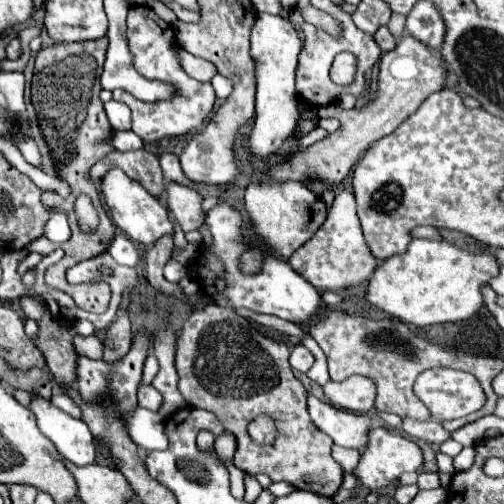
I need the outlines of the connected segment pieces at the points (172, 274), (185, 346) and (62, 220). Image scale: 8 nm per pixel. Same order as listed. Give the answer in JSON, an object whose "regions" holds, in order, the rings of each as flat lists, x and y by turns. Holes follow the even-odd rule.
{"regions":[[[170,258,170,260,166,262,166,266,164,266,164,276,166,276,166,280,170,280,170,282,180,282,182,278,188,276,188,272,186,272,186,268,184,268,178,260]],[[210,304,192,312,178,338,178,388,186,404,216,414,224,428,236,436,236,468,250,474,262,472,272,482,282,480,296,490,318,492,320,496,332,498,344,474,332,458,332,438,320,432,308,416,308,394,294,378,288,356,290,352,284,344,262,336,246,318,236,316,228,308],[260,414,276,420,278,436,270,446,258,446,246,430]],[[60,212,50,214,50,218,44,226,44,236,48,240,68,240,70,238,70,228,68,228,66,216,60,214]]]}

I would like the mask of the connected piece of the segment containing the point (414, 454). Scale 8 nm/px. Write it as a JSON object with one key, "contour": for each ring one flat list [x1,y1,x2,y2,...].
{"contour":[[372,428,368,434,368,446,358,462,358,468,354,470,354,476,358,478,358,482,362,486,366,486,368,490,378,490,384,488,392,482,396,482,402,474,406,472,416,472,418,468,422,468,424,460,422,460,422,450,418,448,418,444,414,440,408,440,400,434,394,434,386,428]]}

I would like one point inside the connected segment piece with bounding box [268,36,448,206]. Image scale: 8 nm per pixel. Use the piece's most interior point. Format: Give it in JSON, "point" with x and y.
{"point":[403,86]}

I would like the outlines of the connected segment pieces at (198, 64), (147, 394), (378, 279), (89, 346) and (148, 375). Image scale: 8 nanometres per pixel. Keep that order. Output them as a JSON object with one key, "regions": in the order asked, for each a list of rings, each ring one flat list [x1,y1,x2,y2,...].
{"regions":[[[178,46,178,62,180,62,180,66,182,66,192,78,196,78,196,80,200,80,200,82,208,82,208,80,212,80,214,74,216,74,216,66,214,66,212,62,192,56,192,54,186,52,182,46]],[[140,386,138,388,138,404,142,408,148,408,148,410,156,412,162,404,162,396,152,386]],[[418,238,412,240,404,254,392,256,380,268,376,268,368,282,364,300,376,310,418,328,468,320,482,306,480,286,498,274,498,266,500,264,496,258,486,252,472,254,456,248,448,240,432,242]],[[76,334,74,336,74,348,78,354,84,354,88,358,94,358,94,360,100,360,102,358,102,342,92,334,92,336,80,336]],[[150,354,150,356,146,358,146,362,144,362,142,384,150,384,150,382,152,382,152,378,156,376,156,372,158,372,158,360,156,360,156,356,154,356,154,354]]]}

